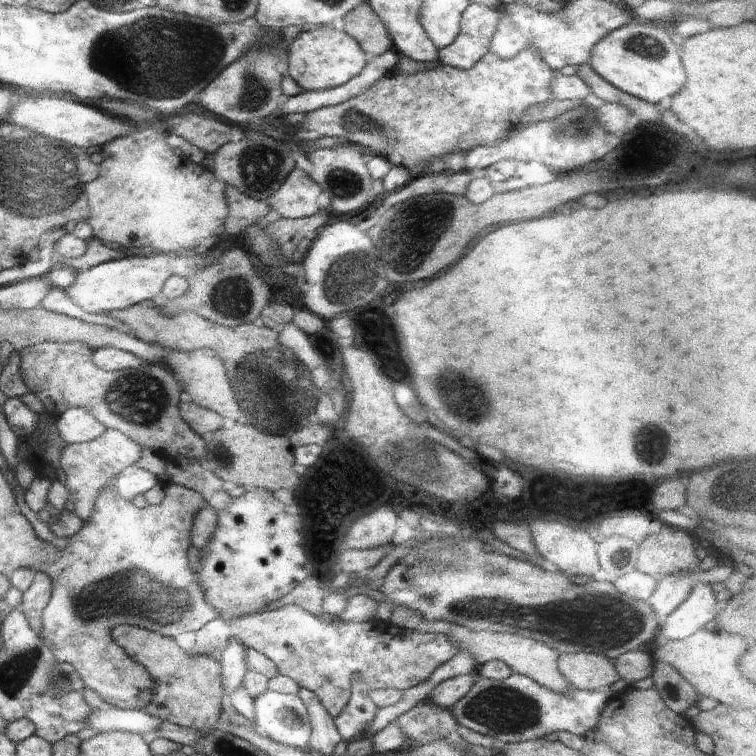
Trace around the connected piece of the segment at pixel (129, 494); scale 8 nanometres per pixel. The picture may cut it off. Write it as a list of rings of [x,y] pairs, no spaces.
[[[129,463],[114,476],[114,484],[118,494],[130,502],[136,496],[142,496],[144,492],[148,492],[156,484],[156,478],[148,470],[140,470]]]

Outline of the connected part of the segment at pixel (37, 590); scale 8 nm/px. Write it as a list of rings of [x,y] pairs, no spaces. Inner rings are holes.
[[[37,572],[34,575],[30,588],[23,592],[23,602],[19,610],[24,613],[27,621],[30,622],[32,630],[43,636],[42,610],[48,604],[52,590],[52,581],[46,573]]]

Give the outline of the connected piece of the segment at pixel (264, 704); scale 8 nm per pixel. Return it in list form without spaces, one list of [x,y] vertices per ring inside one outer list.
[[[266,690],[254,699],[254,722],[258,728],[266,732],[268,738],[288,746],[304,746],[309,748],[311,737],[311,724],[308,722],[309,714],[304,702],[297,694],[281,695],[277,692]]]

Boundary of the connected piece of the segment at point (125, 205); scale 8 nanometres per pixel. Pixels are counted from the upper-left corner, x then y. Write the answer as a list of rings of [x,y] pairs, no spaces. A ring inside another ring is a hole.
[[[160,124],[118,138],[104,150],[106,160],[102,162],[100,176],[86,186],[90,208],[88,224],[96,238],[122,248],[140,248],[142,238],[142,248],[178,252],[190,250],[208,240],[226,220],[216,216],[218,212],[224,212],[222,208],[216,208],[224,206],[224,202],[216,200],[222,190],[222,180],[208,172],[208,168],[172,154]]]

